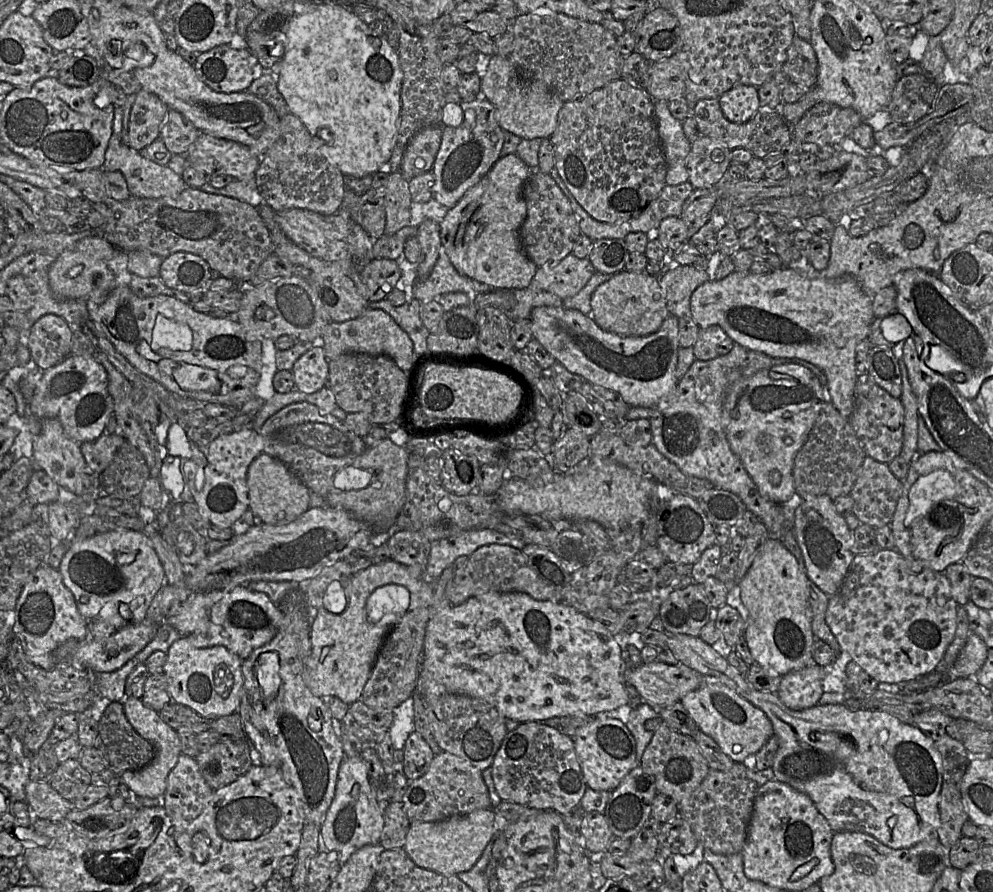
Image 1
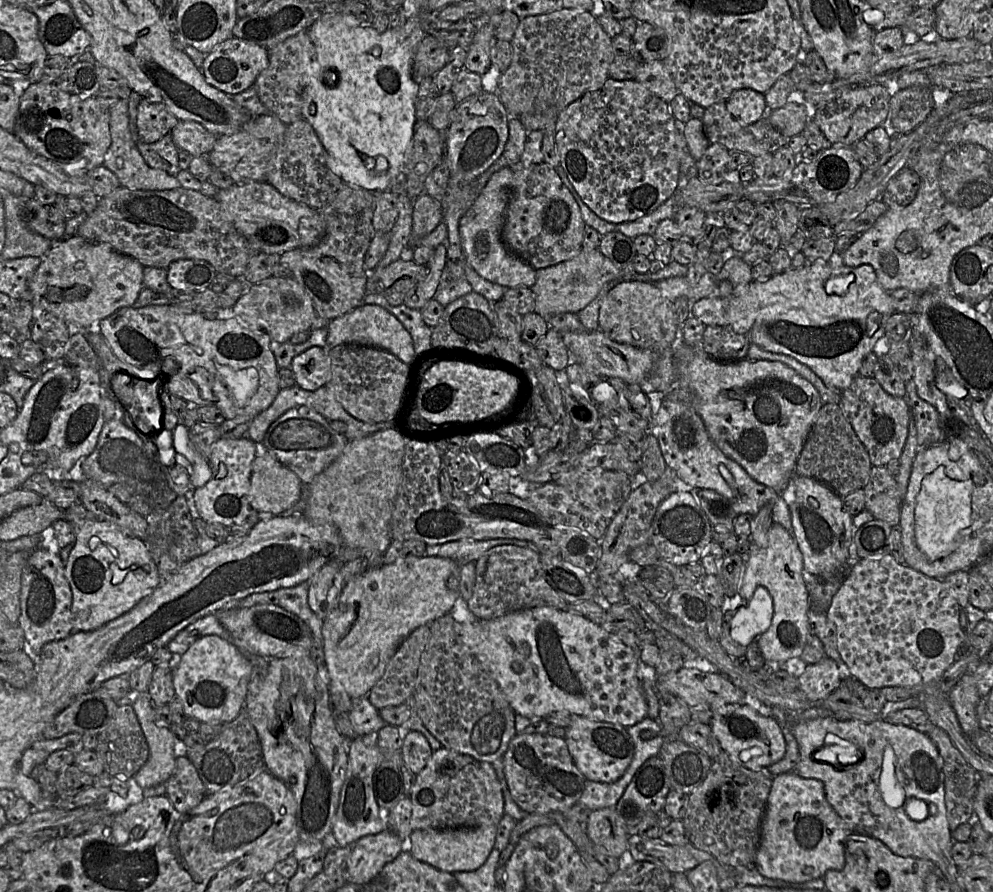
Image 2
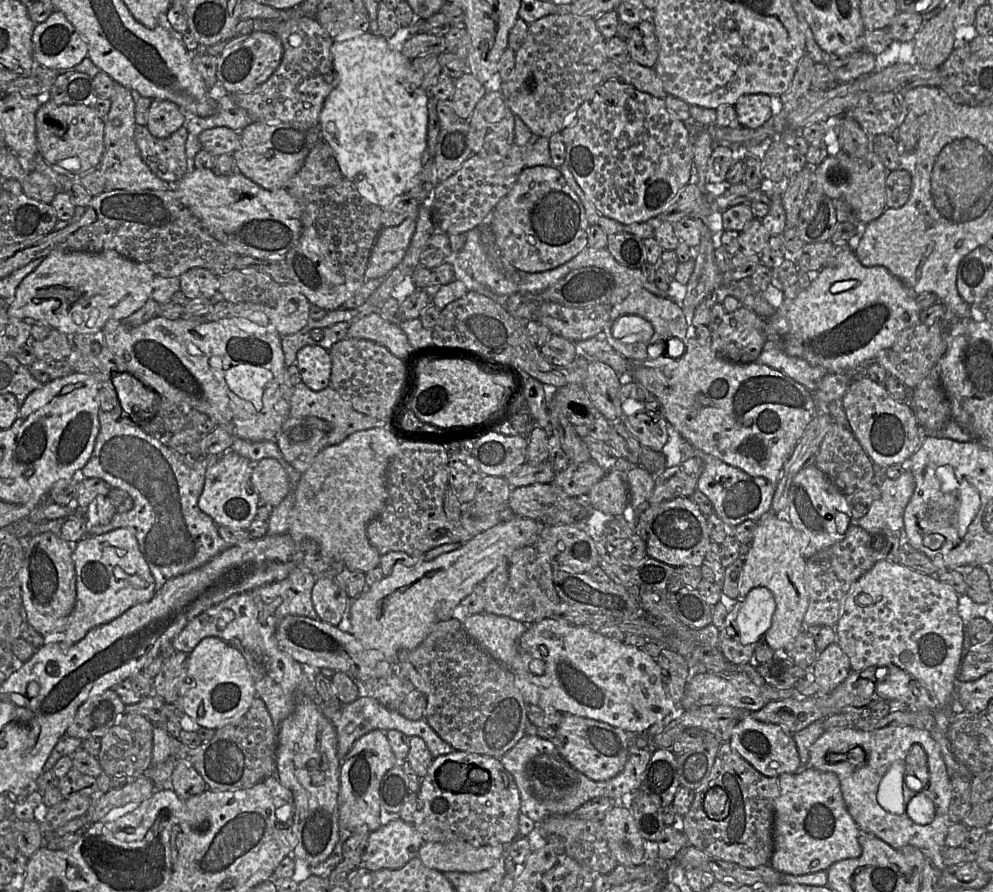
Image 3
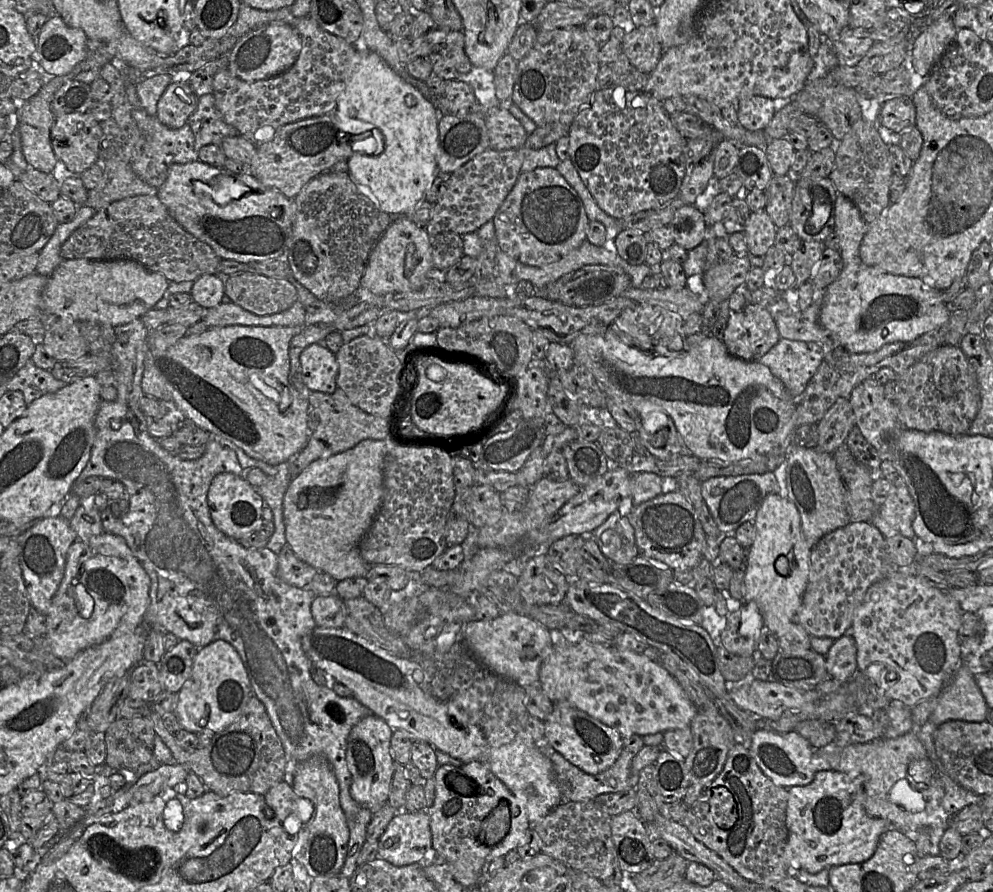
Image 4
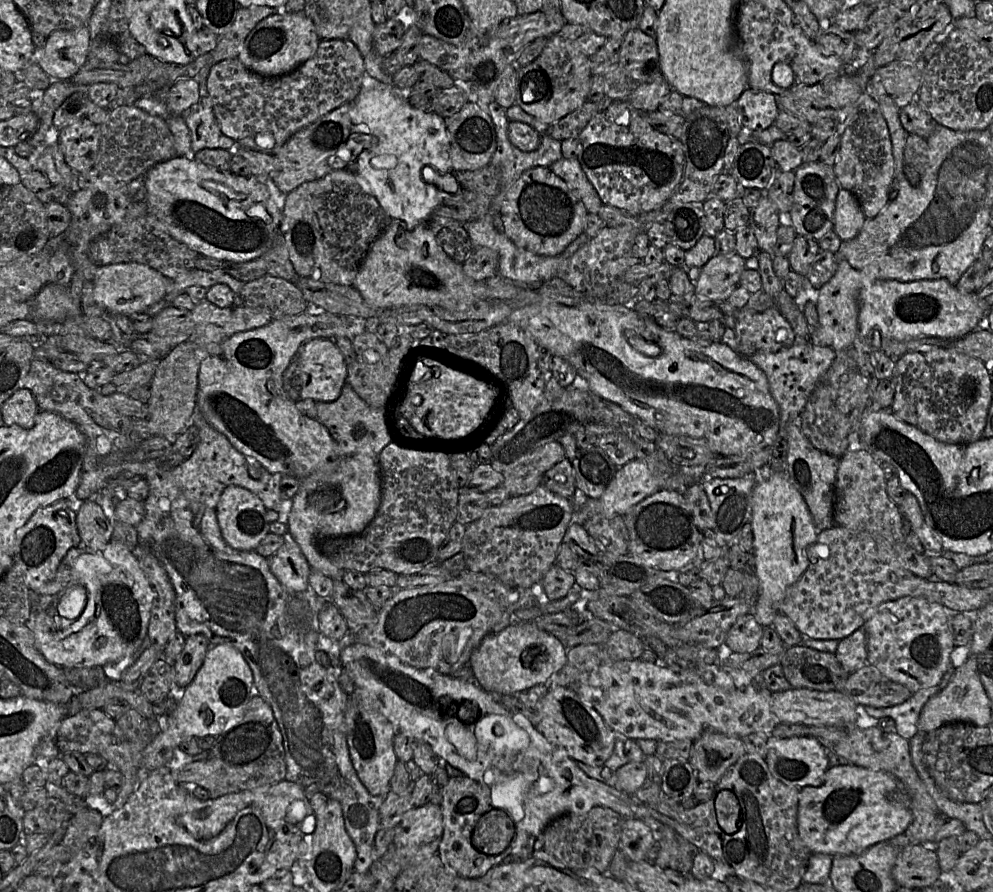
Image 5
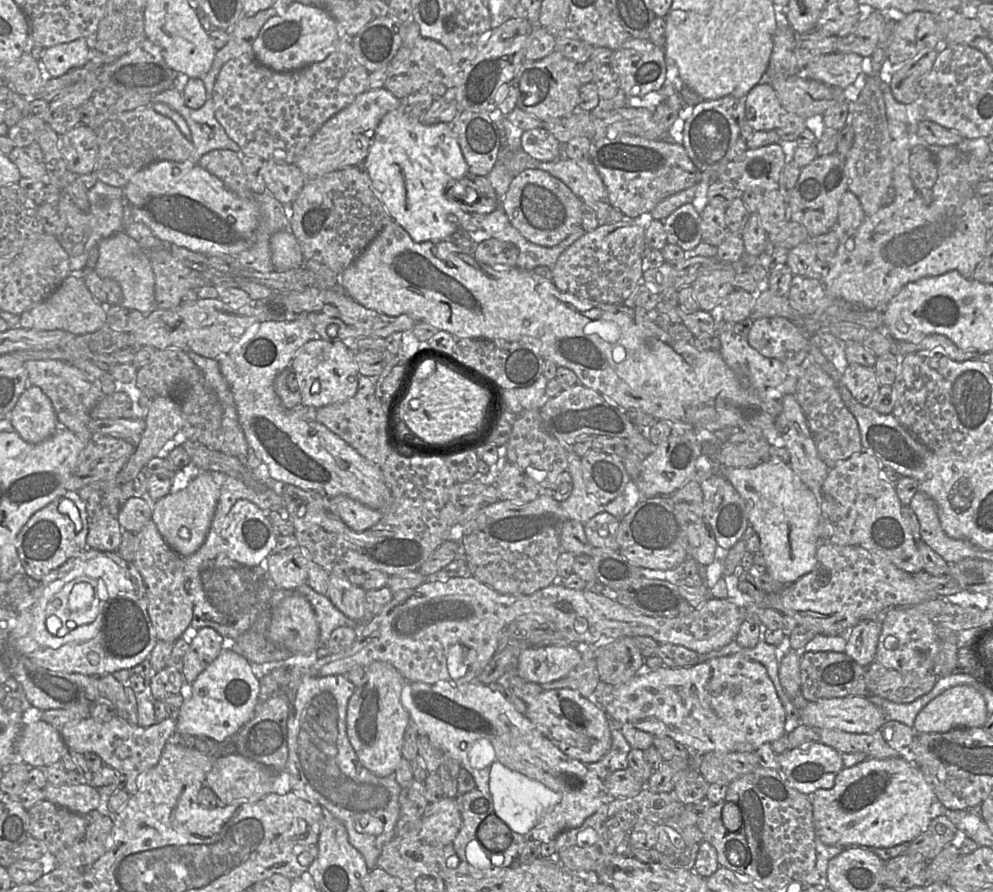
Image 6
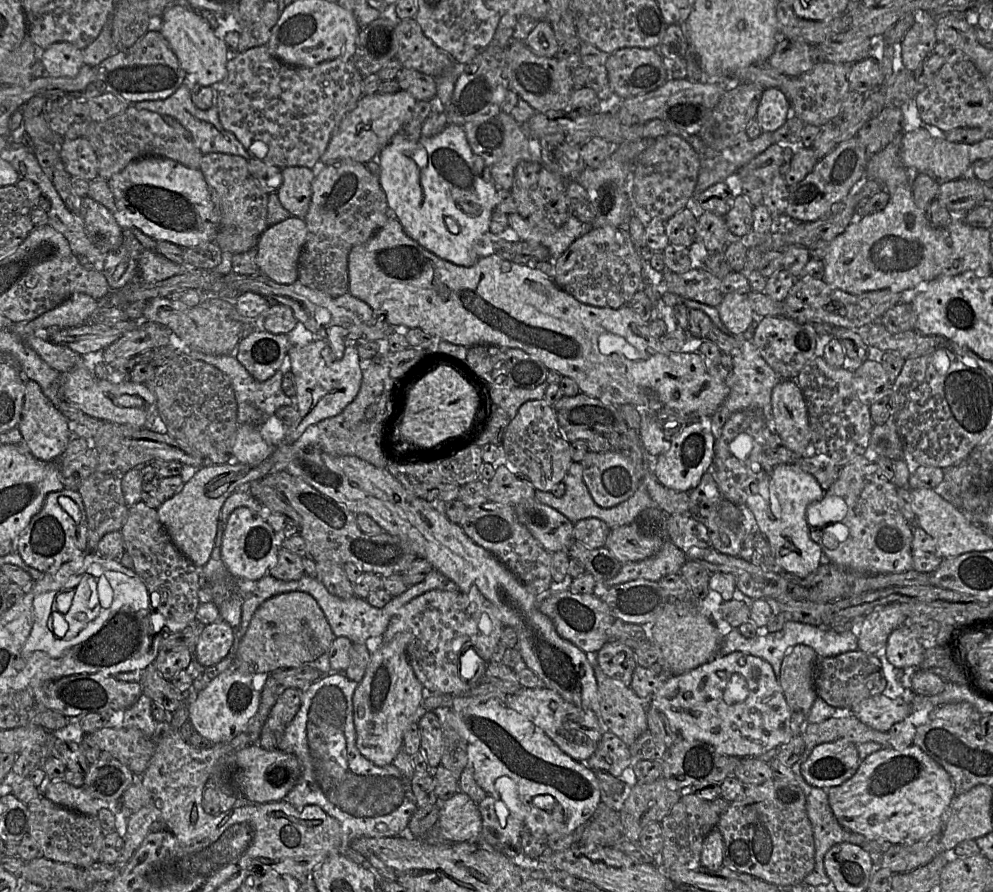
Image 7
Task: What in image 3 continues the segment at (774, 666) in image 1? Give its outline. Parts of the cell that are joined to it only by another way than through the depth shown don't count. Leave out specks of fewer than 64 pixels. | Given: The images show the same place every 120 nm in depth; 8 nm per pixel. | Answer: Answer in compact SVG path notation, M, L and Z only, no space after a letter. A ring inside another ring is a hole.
M769 512L757 524L750 550L742 569L739 597L743 601L751 589L765 587L775 599L775 612L772 624L764 634L763 640L775 651L784 649L805 629L804 616L808 608L808 593L805 585L807 559L802 554L801 536L790 521Z

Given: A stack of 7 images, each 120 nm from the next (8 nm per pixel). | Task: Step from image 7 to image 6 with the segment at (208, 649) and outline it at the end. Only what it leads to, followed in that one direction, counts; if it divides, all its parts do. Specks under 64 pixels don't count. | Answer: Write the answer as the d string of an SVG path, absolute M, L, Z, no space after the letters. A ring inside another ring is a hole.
M211 627L199 629L191 638L181 673L185 682L192 683L226 647L224 637Z

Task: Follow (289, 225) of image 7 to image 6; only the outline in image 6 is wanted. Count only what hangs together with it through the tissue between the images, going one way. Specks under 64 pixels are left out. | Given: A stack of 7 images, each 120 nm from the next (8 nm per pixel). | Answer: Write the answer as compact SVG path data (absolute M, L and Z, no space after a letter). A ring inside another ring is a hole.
M289 229L275 233L270 239L270 247L275 270L283 272L302 267L301 247Z

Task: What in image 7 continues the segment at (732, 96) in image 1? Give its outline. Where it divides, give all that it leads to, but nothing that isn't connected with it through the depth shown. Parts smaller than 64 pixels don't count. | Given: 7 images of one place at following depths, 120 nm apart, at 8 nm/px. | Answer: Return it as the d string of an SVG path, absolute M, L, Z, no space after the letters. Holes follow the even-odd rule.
M766 88L755 117L762 131L773 134L790 116L790 102L786 94L780 88Z

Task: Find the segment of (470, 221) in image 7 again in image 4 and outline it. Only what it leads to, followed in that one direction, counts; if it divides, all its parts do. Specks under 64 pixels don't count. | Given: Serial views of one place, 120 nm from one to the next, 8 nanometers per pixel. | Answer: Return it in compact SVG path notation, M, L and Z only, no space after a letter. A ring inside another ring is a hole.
M357 49L351 61L351 72L338 98L335 113L337 126L351 138L362 134L371 135L372 130L377 130L383 137L384 148L379 154L353 153L347 160L350 178L353 176L359 183L371 189L377 200L378 209L389 214L392 221L401 218L404 213L424 200L438 167L439 131L435 108L416 88L398 76L375 52Z

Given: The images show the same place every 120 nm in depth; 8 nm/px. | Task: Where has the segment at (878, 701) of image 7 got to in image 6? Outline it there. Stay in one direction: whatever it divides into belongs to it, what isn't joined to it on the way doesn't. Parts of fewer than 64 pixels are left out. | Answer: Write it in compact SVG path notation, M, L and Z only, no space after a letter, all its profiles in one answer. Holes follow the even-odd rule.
M864 696L821 698L798 711L800 723L816 729L873 733L886 721L882 709Z

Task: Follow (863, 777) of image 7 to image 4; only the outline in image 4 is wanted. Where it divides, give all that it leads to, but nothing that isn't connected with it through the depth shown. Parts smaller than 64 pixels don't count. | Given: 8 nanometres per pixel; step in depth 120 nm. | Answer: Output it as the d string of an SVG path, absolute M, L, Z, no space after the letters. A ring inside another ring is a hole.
M818 771L810 784L788 789L786 828L790 870L815 874L824 868L867 861L889 827L884 819L866 813L858 778L839 771Z

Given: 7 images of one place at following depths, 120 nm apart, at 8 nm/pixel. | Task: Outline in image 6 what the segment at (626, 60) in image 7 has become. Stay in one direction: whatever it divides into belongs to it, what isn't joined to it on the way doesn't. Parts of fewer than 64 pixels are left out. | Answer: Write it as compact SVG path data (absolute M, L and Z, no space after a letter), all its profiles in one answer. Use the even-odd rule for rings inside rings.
M632 39L623 43L609 64L621 91L627 97L643 98L662 89L667 72L664 50L649 39Z

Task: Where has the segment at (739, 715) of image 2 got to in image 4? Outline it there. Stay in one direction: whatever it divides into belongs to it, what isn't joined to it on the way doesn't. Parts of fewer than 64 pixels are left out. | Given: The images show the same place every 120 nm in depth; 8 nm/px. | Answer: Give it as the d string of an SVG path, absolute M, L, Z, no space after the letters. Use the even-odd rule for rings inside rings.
M758 729L748 742L748 750L760 770L777 786L791 788L810 784L816 774L812 759L813 746L795 730L776 732L770 729Z

